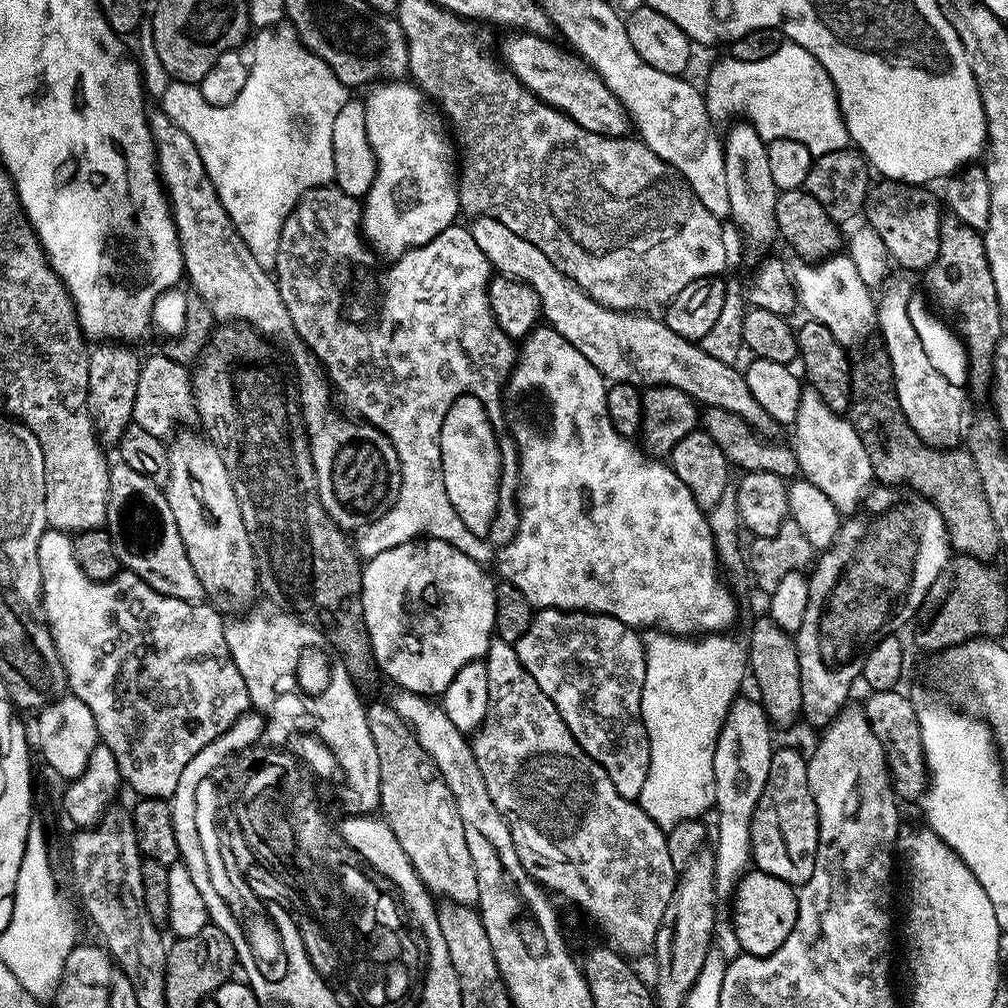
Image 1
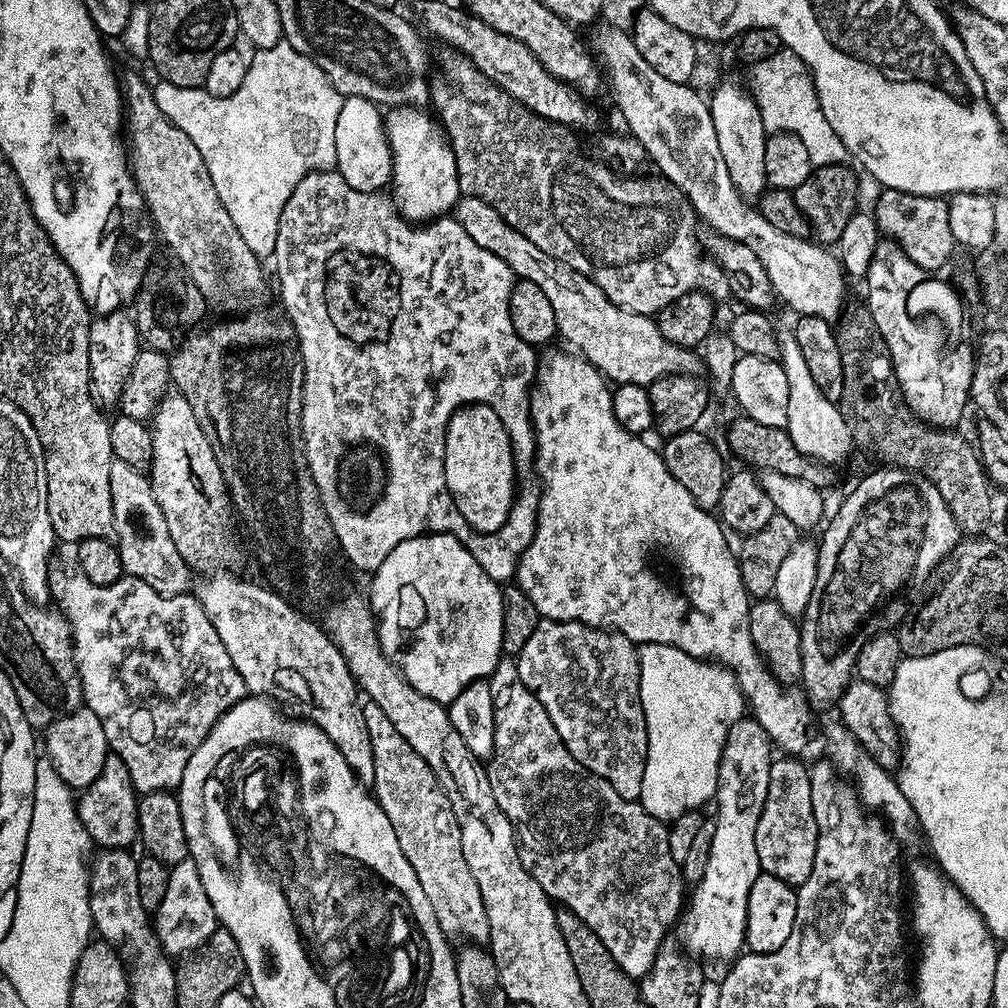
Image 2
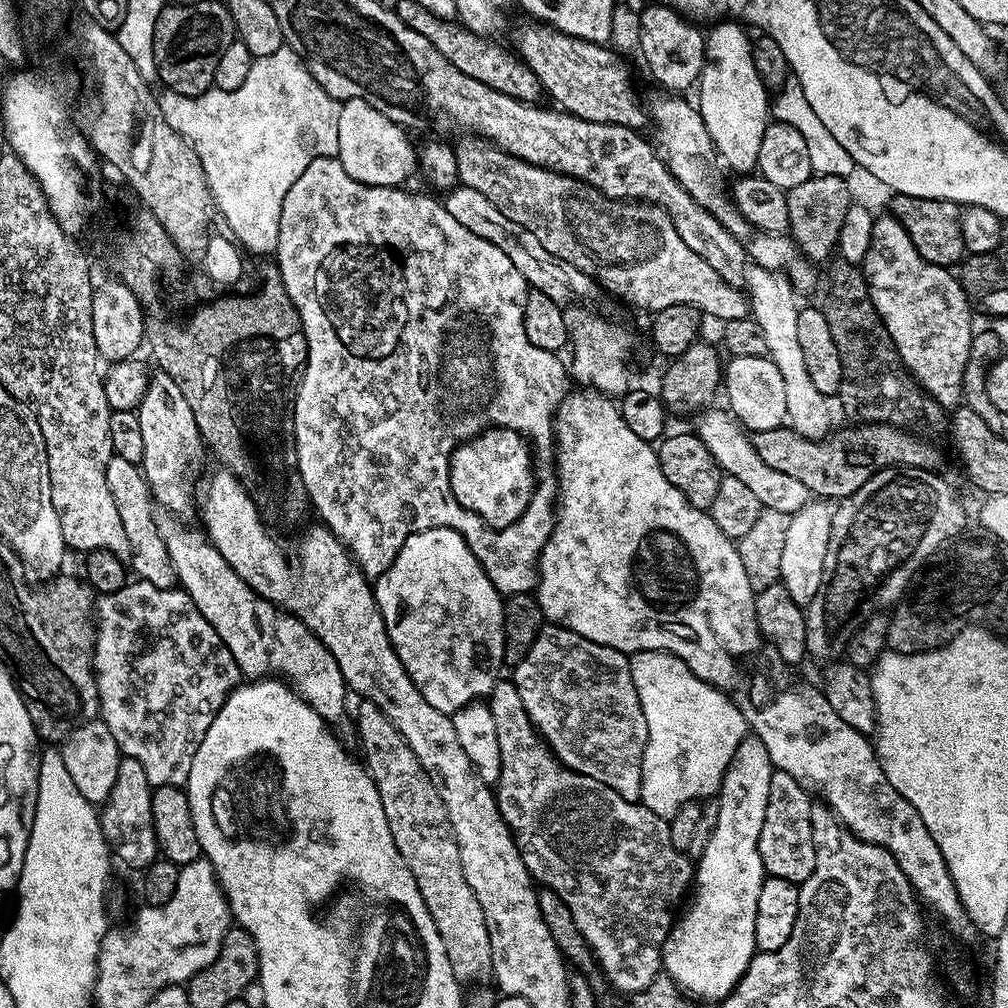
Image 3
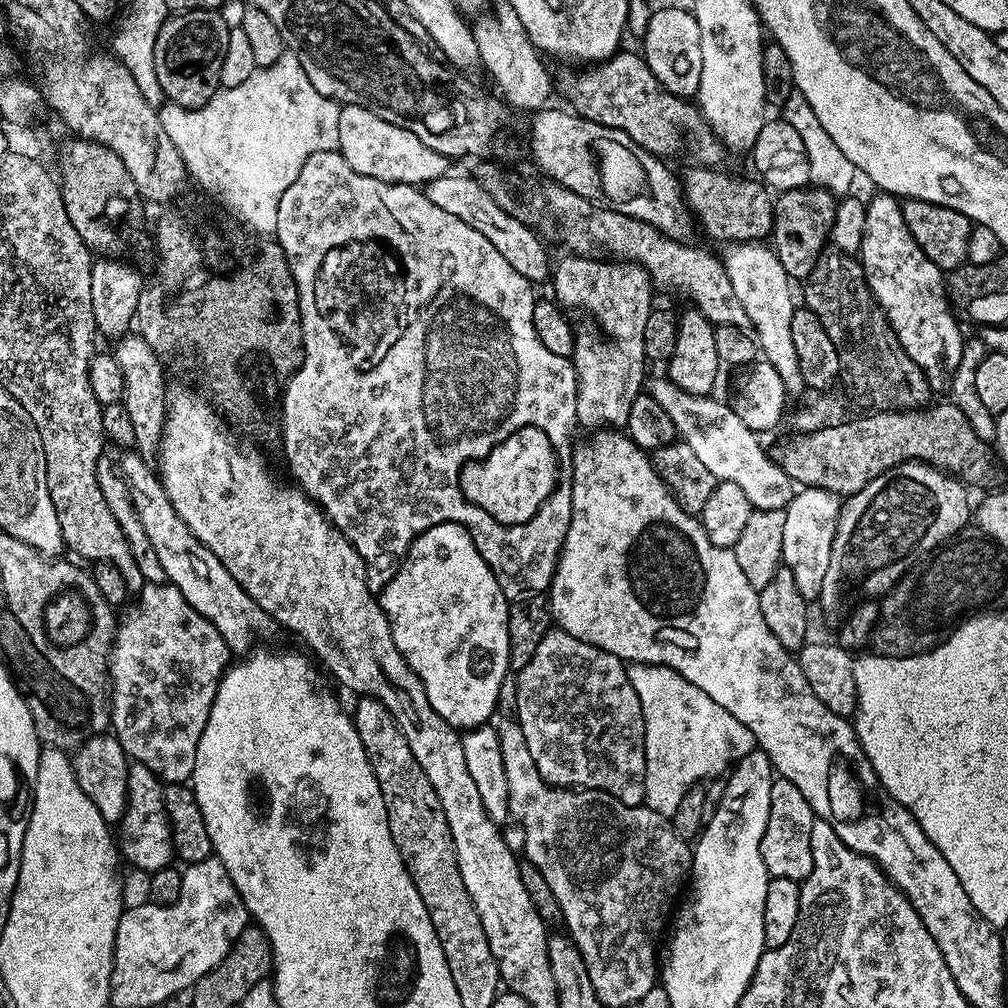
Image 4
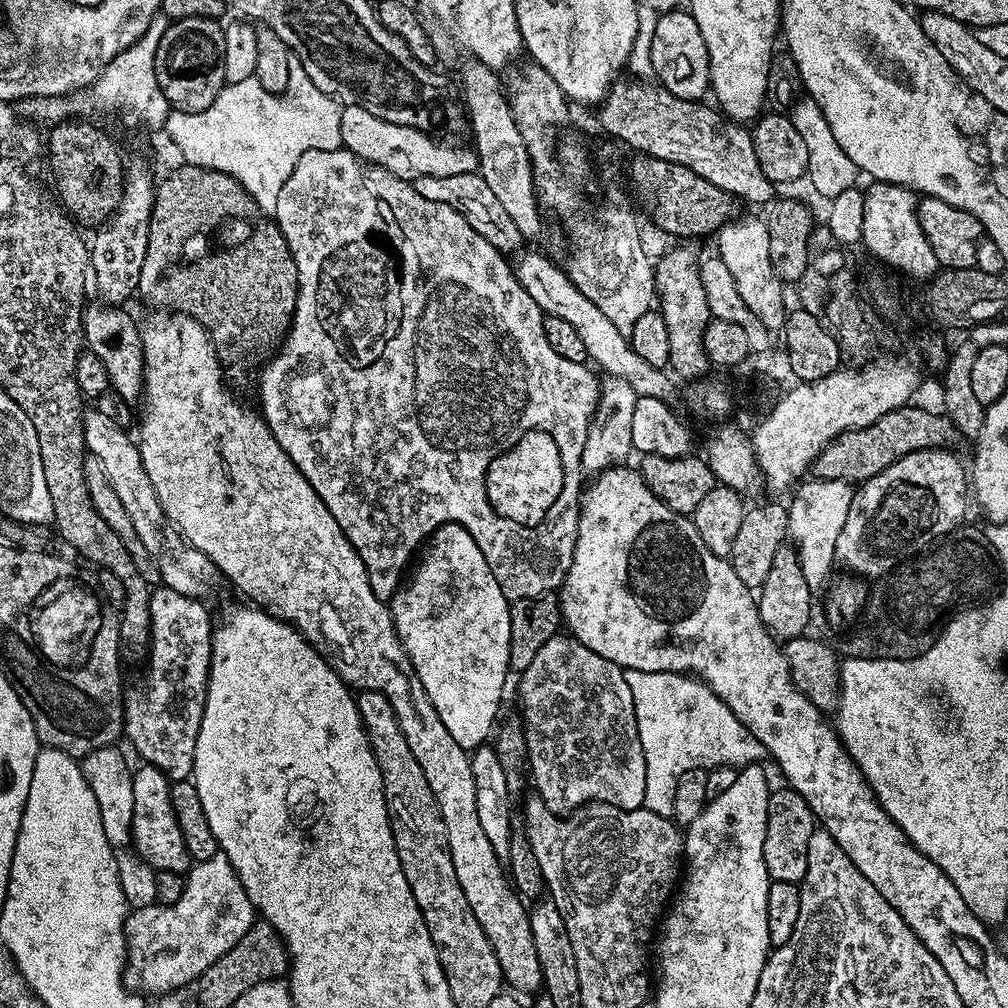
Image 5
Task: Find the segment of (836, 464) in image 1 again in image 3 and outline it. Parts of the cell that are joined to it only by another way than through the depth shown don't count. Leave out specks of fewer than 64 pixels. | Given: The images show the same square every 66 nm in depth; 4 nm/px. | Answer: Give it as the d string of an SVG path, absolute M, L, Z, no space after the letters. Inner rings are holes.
M752 266L746 273L746 295L750 301L751 319L755 320L762 330L762 338L766 338L767 357L778 366L778 371L783 377L787 423L799 436L805 436L807 440L823 440L833 427L832 416L828 413L829 401L822 394L818 394L802 359L802 349L798 342L800 308L792 297L792 284L781 271L771 272Z

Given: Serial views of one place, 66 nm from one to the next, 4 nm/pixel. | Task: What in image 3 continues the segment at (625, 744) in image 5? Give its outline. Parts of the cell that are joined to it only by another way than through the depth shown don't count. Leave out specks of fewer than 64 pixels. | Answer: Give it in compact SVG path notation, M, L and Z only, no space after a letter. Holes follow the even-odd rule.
M545 626L538 634L534 646L530 646L530 654L522 658L522 662L514 665L514 683L518 694L522 698L522 706L526 714L532 719L532 724L536 731L540 733L545 744L552 749L552 755L572 771L580 773L582 776L589 776L614 790L622 798L636 802L640 799L640 787L642 786L642 758L646 750L648 741L648 731L646 730L646 718L642 714L642 706L638 698L638 690L634 686L634 678L630 674L628 665L629 657L625 653L614 650L610 646L602 646L598 642L590 642L590 638L582 638L582 634L574 634L574 630L569 628L557 628L555 626Z

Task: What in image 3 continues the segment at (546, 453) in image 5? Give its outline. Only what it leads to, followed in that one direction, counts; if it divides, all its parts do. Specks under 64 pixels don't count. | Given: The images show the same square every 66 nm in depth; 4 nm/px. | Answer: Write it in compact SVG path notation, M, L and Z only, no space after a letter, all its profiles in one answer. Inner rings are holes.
M510 426L504 432L496 432L494 428L482 430L480 442L474 442L456 454L452 476L446 478L450 498L454 500L458 510L472 514L484 526L484 532L490 532L490 526L494 528L494 524L516 526L518 522L522 522L534 502L533 494L542 483L542 454L536 454L537 450L542 450L542 446L538 446L538 438L532 430L518 432L522 432L522 436L510 434ZM526 450L529 456L526 456ZM488 454L494 456L494 468L490 474L490 486L484 486L482 472L486 470L484 458L488 458Z

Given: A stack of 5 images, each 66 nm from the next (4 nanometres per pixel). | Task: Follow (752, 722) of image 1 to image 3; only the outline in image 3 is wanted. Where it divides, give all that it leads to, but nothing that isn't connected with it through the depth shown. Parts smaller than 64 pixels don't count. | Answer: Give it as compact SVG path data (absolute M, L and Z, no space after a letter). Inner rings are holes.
M751 734L745 736L744 741L738 746L738 750L734 750L734 758L730 762L730 766L724 775L724 781L720 783L720 790L718 793L718 803L720 809L716 815L716 825L710 834L710 838L704 847L704 853L698 857L698 863L694 868L694 891L691 893L692 905L688 909L683 909L682 915L673 923L671 933L664 940L662 949L662 968L675 984L680 988L680 991L687 994L689 997L700 1000L713 1000L719 1002L724 1000L734 990L734 986L742 978L742 974L748 969L748 964L752 961L752 957L756 955L758 949L756 946L756 939L754 938L754 918L758 914L758 894L762 890L766 873L764 870L764 863L760 857L758 850L758 838L762 830L762 822L766 818L766 798L770 798L770 778L773 774L773 766L770 762L770 754L766 754L766 746L762 746L762 742L756 736Z

